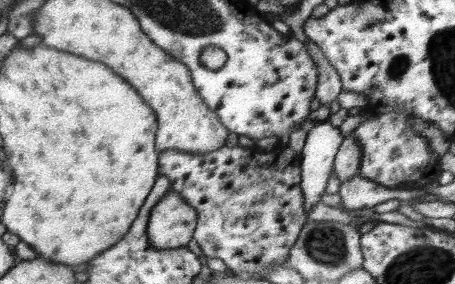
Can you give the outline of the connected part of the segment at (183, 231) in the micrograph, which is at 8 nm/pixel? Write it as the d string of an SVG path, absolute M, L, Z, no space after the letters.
M170 190L150 210L148 241L156 249L177 249L187 245L193 237L198 211L177 192Z

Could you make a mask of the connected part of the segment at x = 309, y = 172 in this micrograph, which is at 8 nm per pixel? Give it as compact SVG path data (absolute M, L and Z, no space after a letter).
M321 119L307 132L301 151L301 189L304 195L304 213L321 200L326 183L333 171L336 153L344 136L328 120Z

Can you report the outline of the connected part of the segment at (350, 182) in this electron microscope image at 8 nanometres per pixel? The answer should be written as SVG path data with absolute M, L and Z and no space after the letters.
M360 175L352 177L341 183L338 196L341 198L340 207L348 209L363 209L374 207L390 198L397 198L401 202L407 202L412 198L422 195L422 189L390 189L376 181L364 178Z

